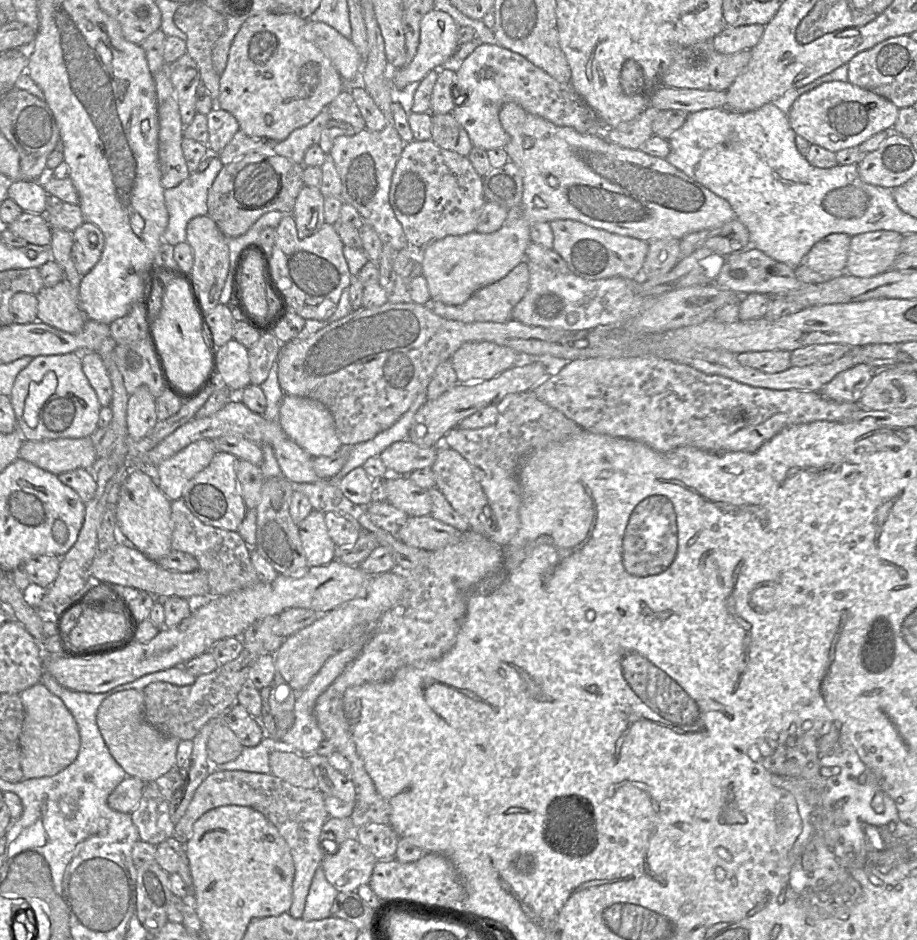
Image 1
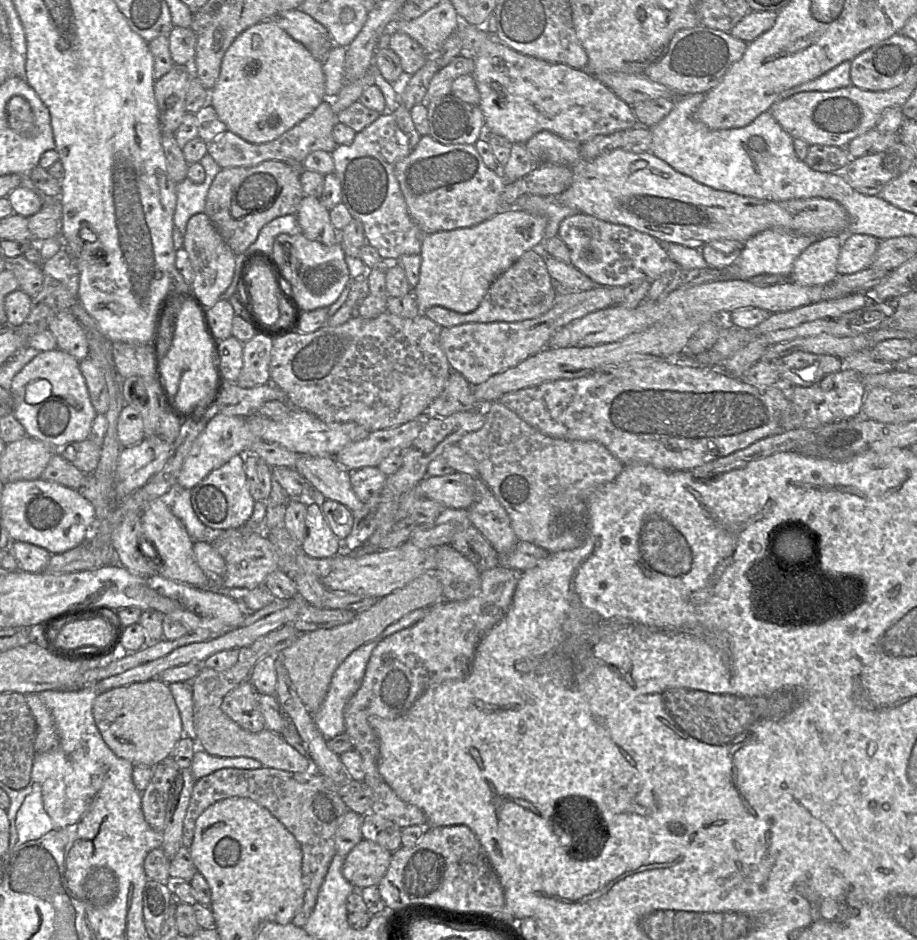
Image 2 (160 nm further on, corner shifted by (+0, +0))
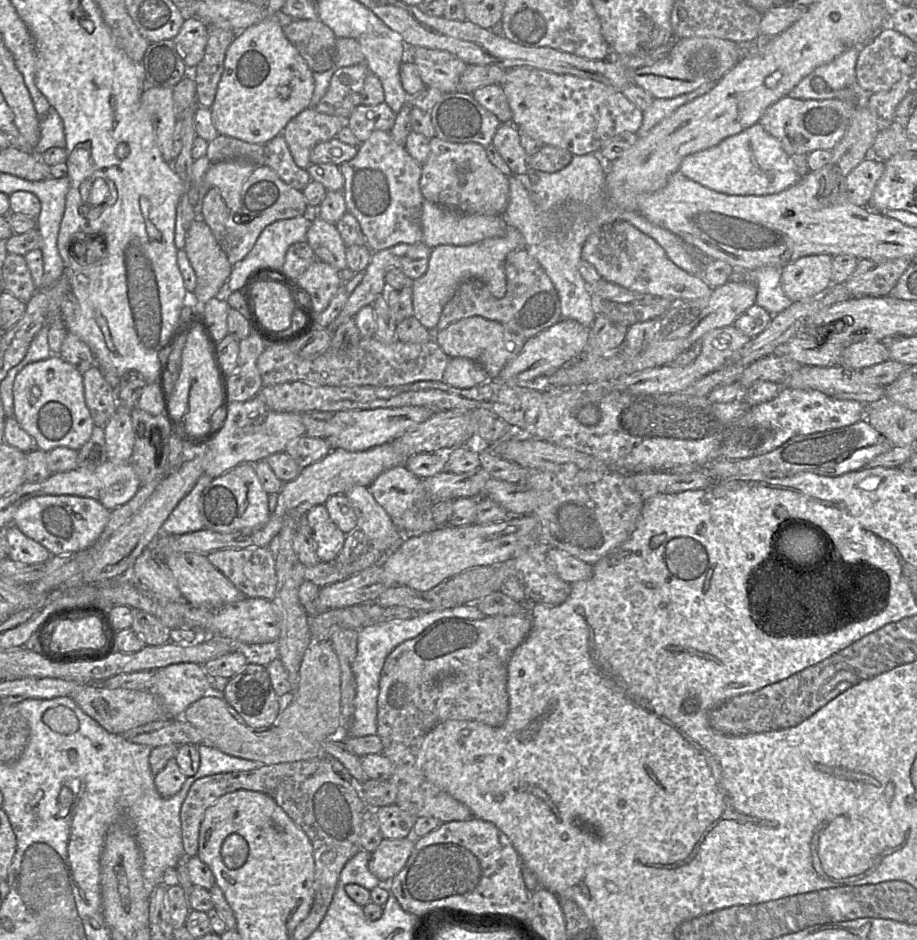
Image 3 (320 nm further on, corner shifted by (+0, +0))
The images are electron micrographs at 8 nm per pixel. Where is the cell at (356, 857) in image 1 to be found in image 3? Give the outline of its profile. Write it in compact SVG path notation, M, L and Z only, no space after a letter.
M384 838L372 852L369 870L382 883L389 882L406 865L415 846L415 838Z

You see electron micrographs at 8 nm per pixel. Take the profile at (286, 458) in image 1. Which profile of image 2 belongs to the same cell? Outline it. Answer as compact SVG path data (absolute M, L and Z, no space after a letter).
M299 455L294 469L315 488L322 499L341 503L352 512L364 506L352 488L350 471L333 457Z

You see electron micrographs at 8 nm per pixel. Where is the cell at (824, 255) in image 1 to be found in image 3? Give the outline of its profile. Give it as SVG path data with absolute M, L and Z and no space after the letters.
M829 254L807 255L781 268L784 294L798 302L824 292L832 284L831 260Z

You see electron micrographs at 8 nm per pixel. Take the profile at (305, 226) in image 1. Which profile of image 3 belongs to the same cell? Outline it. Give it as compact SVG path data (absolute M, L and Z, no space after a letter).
M316 216L307 231L307 242L318 260L337 271L347 267L346 246L335 225Z

